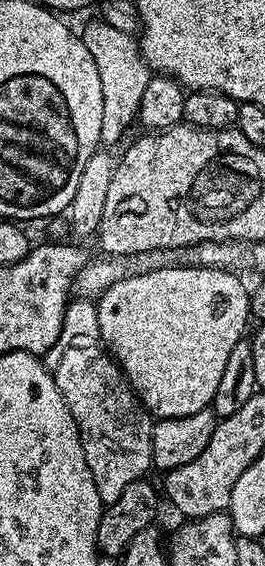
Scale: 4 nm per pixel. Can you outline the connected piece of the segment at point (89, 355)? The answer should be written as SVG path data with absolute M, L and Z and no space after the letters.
M99 344L64 348L53 375L61 398L65 398L77 422L81 450L85 450L85 462L89 462L89 474L93 474L101 502L104 506L117 502L129 482L142 480L147 471L152 471L151 413L139 401L111 353Z

